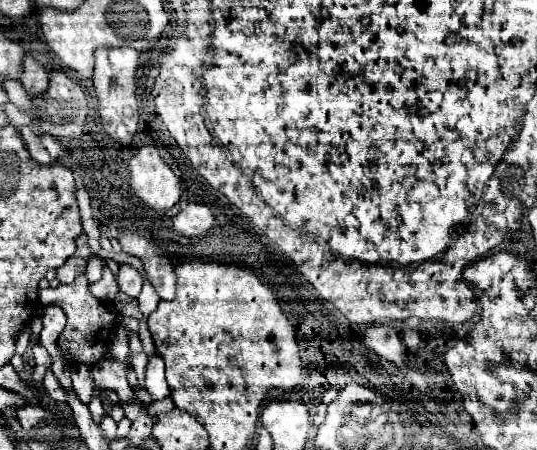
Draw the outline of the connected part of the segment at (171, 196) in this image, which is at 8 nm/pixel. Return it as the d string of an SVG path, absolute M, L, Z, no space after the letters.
M145 145L129 161L131 189L153 209L171 209L181 197L181 185L169 165L161 159L157 147Z

